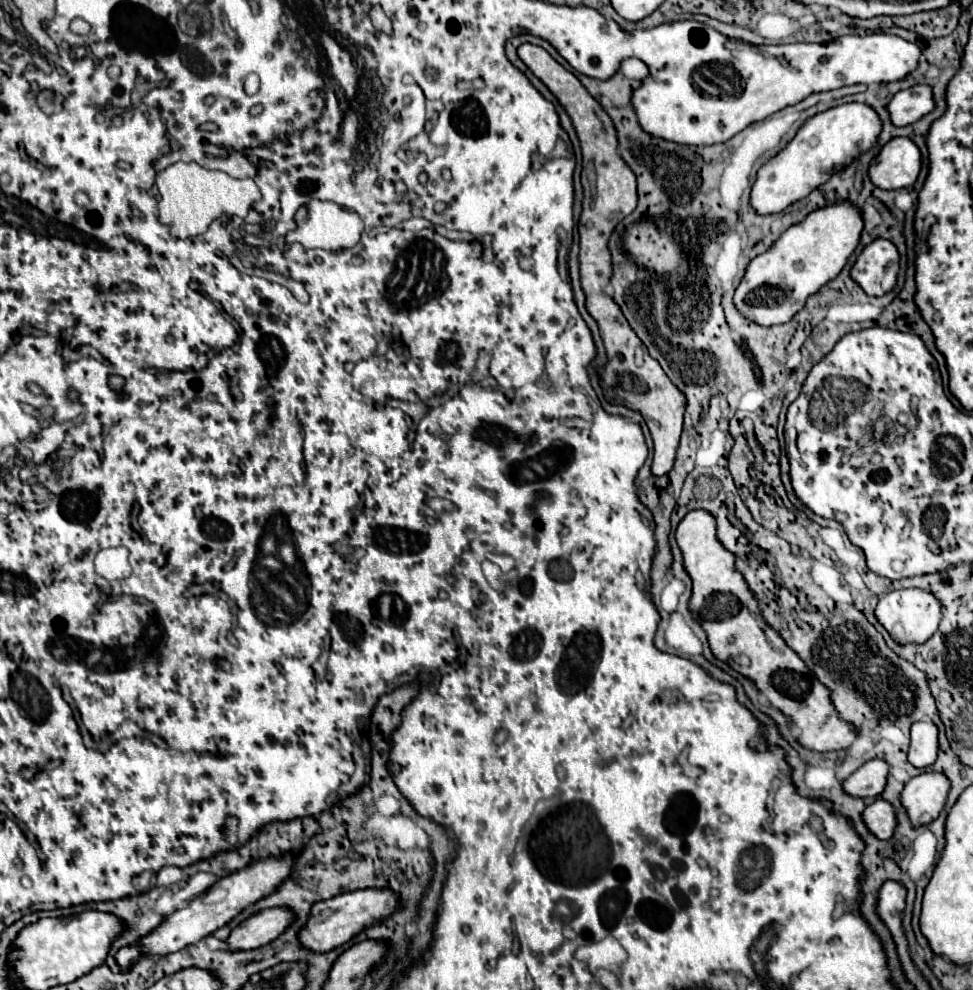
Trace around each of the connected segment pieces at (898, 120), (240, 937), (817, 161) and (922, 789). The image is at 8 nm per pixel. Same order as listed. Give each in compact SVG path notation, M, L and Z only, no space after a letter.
M916 84L912 88L900 90L888 102L890 120L894 126L908 126L932 110L934 110L932 88L926 84Z
M270 908L252 914L252 918L246 918L242 924L232 928L230 936L226 938L228 950L242 952L266 946L286 930L292 918L294 918L292 912L286 908Z
M840 104L814 114L798 128L796 136L784 150L760 166L750 192L750 206L756 214L766 216L782 212L792 202L806 198L814 188L832 176L832 170L840 172L856 156L870 150L876 144L880 130L882 124L878 114L866 104Z
M922 772L904 784L900 802L906 808L912 828L930 824L946 804L950 782L944 774Z

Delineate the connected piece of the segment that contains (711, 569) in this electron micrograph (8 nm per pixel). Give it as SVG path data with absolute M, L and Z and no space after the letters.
M706 510L688 512L676 528L676 542L684 556L684 570L692 578L690 614L704 628L712 654L748 678L756 690L788 718L800 746L814 752L850 748L858 736L854 726L838 718L830 690L808 672L796 652L762 620L756 598L748 590L742 574L734 570L734 554L724 550L716 540L714 518Z

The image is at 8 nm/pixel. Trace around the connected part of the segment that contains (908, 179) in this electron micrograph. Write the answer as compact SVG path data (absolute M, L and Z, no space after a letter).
M892 138L870 162L868 176L882 190L908 188L918 178L920 158L920 150L910 138Z

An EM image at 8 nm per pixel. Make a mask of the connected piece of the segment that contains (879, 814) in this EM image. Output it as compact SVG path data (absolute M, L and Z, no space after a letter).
M880 798L866 806L866 810L862 812L862 820L878 840L888 840L896 828L894 808Z

